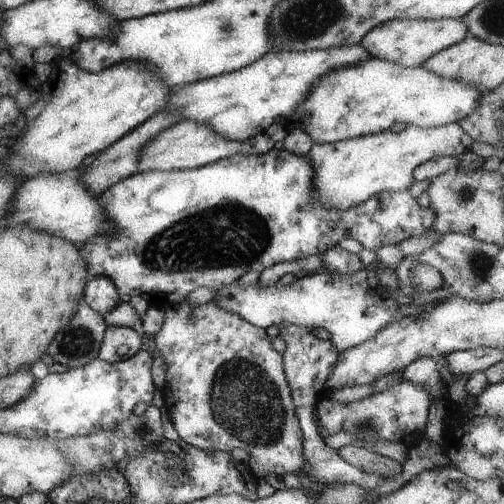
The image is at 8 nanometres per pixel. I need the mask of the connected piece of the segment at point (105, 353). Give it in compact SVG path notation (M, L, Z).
M107 326L98 358L115 363L134 356L142 346L141 334L128 327Z

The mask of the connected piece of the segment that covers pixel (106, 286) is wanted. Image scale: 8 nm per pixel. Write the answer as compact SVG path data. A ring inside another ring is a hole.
M91 277L83 290L83 302L104 316L121 302L116 285L106 277Z

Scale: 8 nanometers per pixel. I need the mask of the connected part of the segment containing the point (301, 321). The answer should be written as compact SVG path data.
M397 245L381 246L377 250L377 260L354 274L333 275L320 270L317 273L297 275L287 285L276 281L268 286L259 285L258 282L243 286L234 281L218 289L211 302L261 329L273 324L296 325L309 330L322 328L330 334L329 341L339 351L343 351L358 346L372 338L382 327L388 326L388 323L403 317L394 299L399 292L391 293L380 285L375 272L378 265L389 266L395 272L397 264L404 257Z

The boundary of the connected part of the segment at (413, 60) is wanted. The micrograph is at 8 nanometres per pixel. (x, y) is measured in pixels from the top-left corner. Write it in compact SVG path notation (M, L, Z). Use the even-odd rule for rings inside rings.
M394 19L369 30L361 40L361 45L373 59L392 61L403 67L419 67L438 51L460 42L467 34L467 26L460 19Z

